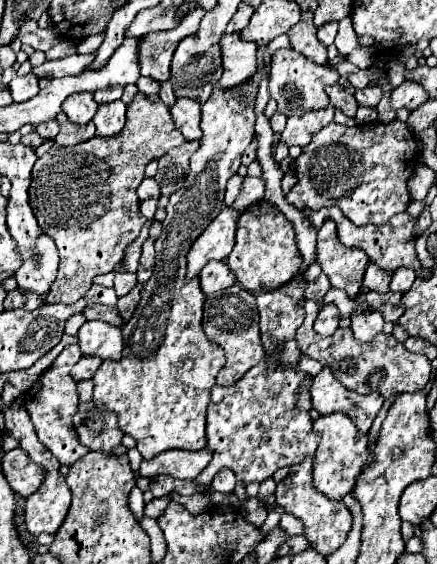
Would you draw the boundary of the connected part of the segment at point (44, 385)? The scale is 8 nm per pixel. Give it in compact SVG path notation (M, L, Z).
M69 345L63 349L63 353L51 363L47 371L41 373L41 377L35 381L35 385L25 393L25 409L31 415L31 421L35 425L39 441L59 459L61 465L71 467L75 461L79 461L83 455L89 453L85 445L79 443L79 437L73 429L73 415L77 413L77 383L71 377L71 367L81 359L79 345Z

